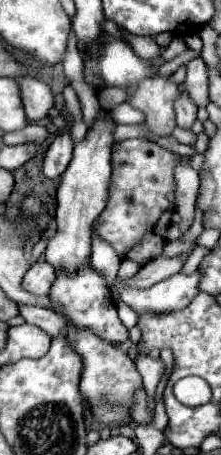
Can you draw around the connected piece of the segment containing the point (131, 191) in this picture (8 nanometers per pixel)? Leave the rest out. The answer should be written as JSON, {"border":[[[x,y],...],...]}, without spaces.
{"border":[[[127,139],[113,147],[109,199],[103,213],[95,219],[95,233],[115,249],[121,261],[129,259],[143,267],[163,253],[167,229],[173,213],[177,211],[175,165],[181,161],[189,163],[189,157],[171,153],[145,139]]]}

